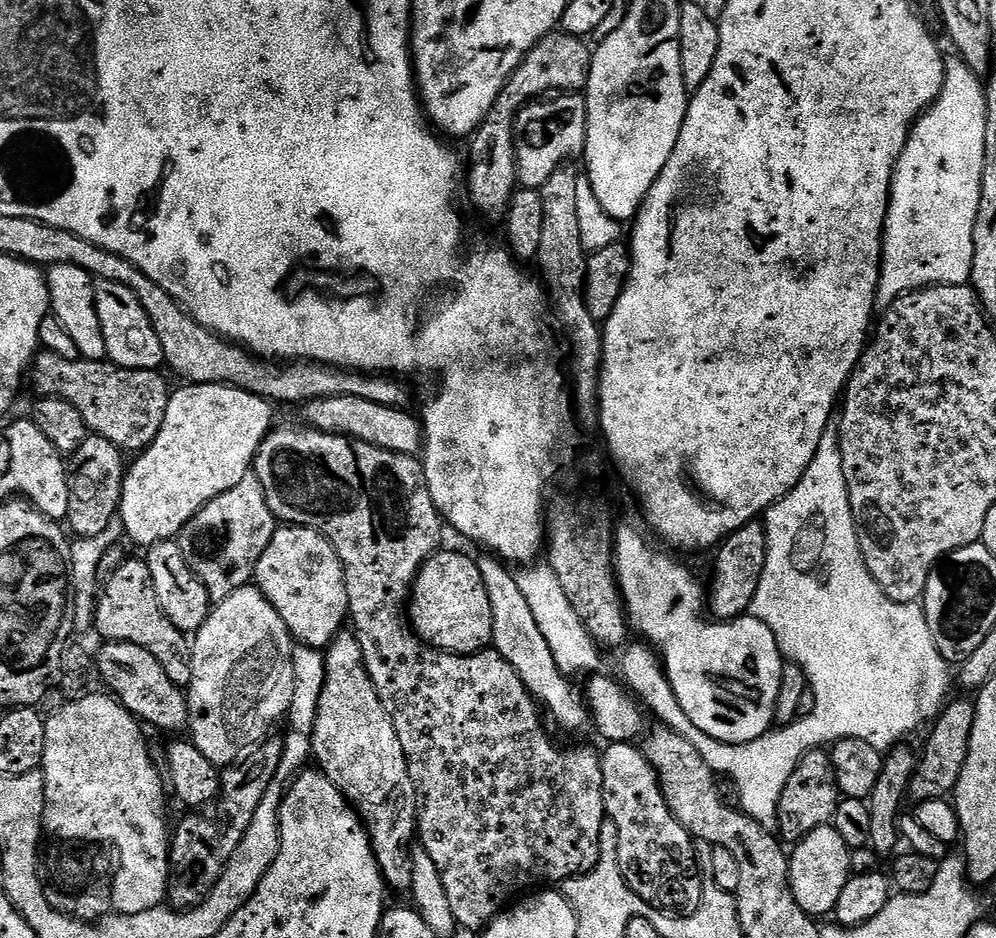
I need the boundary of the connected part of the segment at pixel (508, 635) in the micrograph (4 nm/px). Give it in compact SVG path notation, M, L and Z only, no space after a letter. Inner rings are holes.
M486 554L477 561L479 573L482 574L483 584L487 588L490 598L491 633L493 649L504 660L509 662L515 672L522 679L527 690L543 707L552 714L557 724L572 732L589 725L590 715L585 697L581 689L572 688L569 677L561 672L553 658L553 654L536 626L534 614L526 598L520 592L516 576L508 573L507 565L493 555ZM547 707L547 708L546 708Z

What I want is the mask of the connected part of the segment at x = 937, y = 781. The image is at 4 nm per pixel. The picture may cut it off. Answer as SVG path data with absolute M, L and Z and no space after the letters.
M971 699L968 700L954 701L944 713L941 711L935 717L936 725L924 744L924 753L919 753L916 770L912 775L910 796L911 799L914 798L913 801L943 800L955 793L962 766L966 762L972 738L971 730L976 717L976 705Z

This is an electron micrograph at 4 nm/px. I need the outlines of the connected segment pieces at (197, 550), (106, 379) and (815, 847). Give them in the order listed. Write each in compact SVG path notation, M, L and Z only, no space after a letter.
M249 474L242 478L242 482L238 482L238 486L226 490L205 508L201 508L197 516L190 518L176 541L192 575L205 585L211 601L217 604L225 600L235 588L243 588L253 579L256 564L266 546L270 546L270 538L276 533L277 527L278 521L266 502L262 482L256 475Z
M41 351L30 368L30 380L44 398L57 395L56 380L64 384L73 380L78 390L74 395L76 408L80 410L89 433L106 438L122 452L141 451L152 444L165 418L169 391L160 374L153 369L118 368L111 362L56 360L50 353Z
M832 824L818 826L818 830L810 830L801 840L795 841L788 857L788 887L797 905L813 918L820 918L833 911L838 902L838 894L842 894L842 886L846 886L849 876L853 875L853 849L838 834Z

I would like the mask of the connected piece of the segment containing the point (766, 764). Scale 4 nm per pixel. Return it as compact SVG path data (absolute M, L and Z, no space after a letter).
M835 431L825 432L816 456L810 462L806 474L802 474L795 492L783 496L768 509L766 531L766 566L762 570L752 608L760 608L759 619L776 635L781 653L786 654L791 663L793 660L804 671L804 676L816 695L812 700L812 713L793 719L785 728L770 730L765 736L749 744L719 744L717 740L698 730L698 726L694 726L694 722L682 710L657 653L652 656L652 664L648 668L650 678L642 678L642 684L631 691L646 702L665 727L687 738L699 750L713 773L732 779L732 784L740 795L739 807L745 816L762 825L772 826L778 820L776 811L780 805L782 790L786 790L790 774L794 774L798 762L806 753L849 738L868 740L876 738L872 736L908 736L923 722L924 716L931 717L937 711L936 703L944 692L946 661L936 649L923 607L916 602L897 604L880 589L879 582L868 573L868 567L864 565L864 555L860 553L861 533L858 531L856 517L852 514L848 483L844 477L840 445Z

